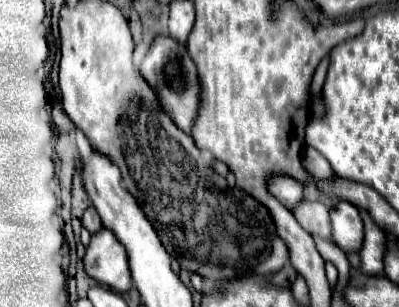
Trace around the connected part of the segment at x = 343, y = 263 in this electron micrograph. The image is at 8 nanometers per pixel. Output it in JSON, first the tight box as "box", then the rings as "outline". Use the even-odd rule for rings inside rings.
{"box":[312,234,350,288],"outline":[[[312,234],[312,238],[314,238],[314,242],[316,242],[316,248],[318,248],[320,256],[322,256],[326,262],[332,262],[332,264],[338,268],[338,272],[340,272],[340,276],[338,276],[338,286],[344,288],[344,282],[346,282],[346,278],[348,278],[348,268],[350,268],[348,260],[346,260],[346,254],[344,254],[334,242],[330,242],[330,240],[326,240],[326,238],[320,238],[320,236],[316,236],[316,234]]]}

